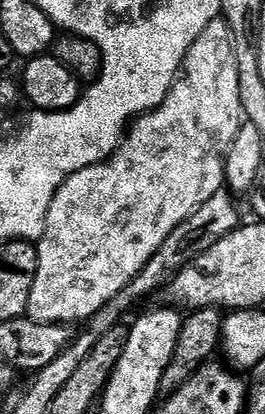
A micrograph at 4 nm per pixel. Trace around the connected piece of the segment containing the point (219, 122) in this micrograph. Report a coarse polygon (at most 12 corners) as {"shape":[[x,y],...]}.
{"shape":[[223,19],[50,203],[26,314],[87,322],[225,188]]}

